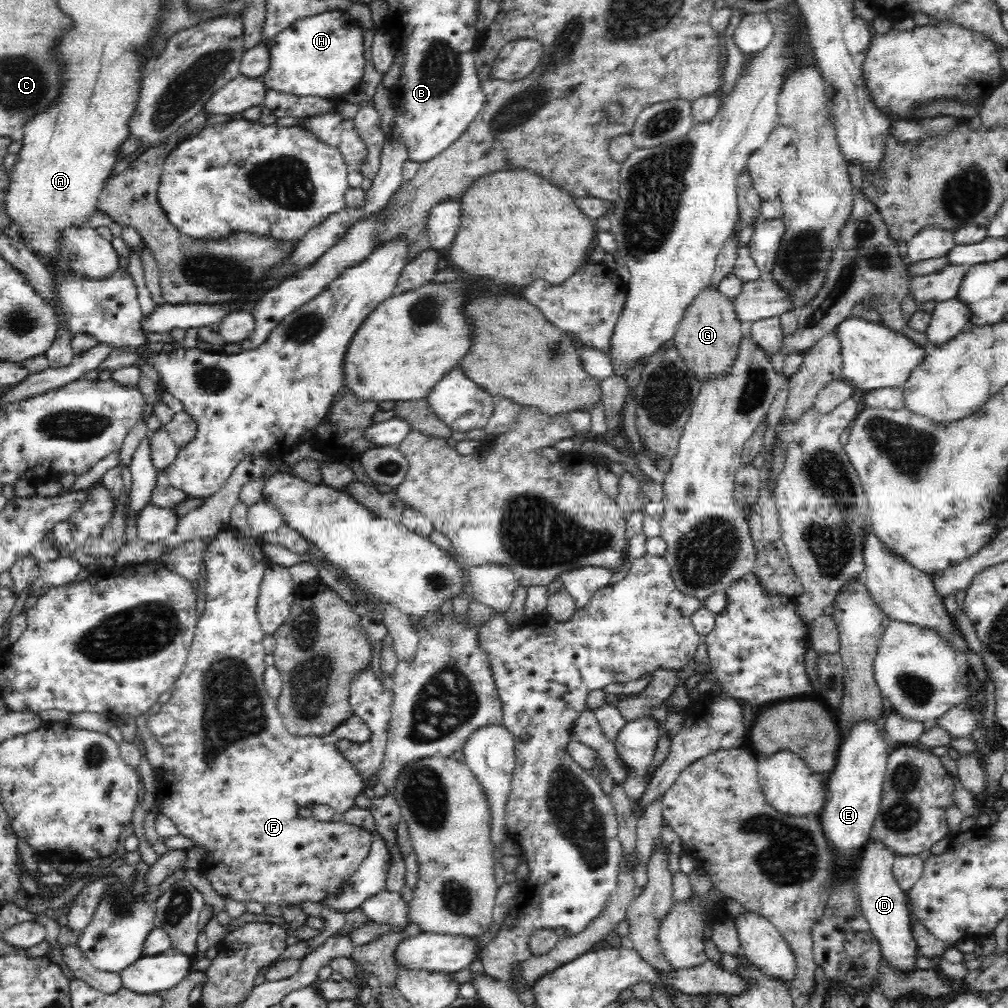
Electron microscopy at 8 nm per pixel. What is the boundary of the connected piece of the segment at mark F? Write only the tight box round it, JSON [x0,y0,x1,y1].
[147,527,374,907]

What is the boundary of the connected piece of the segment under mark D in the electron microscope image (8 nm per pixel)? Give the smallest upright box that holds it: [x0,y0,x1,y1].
[857,840,919,973]

